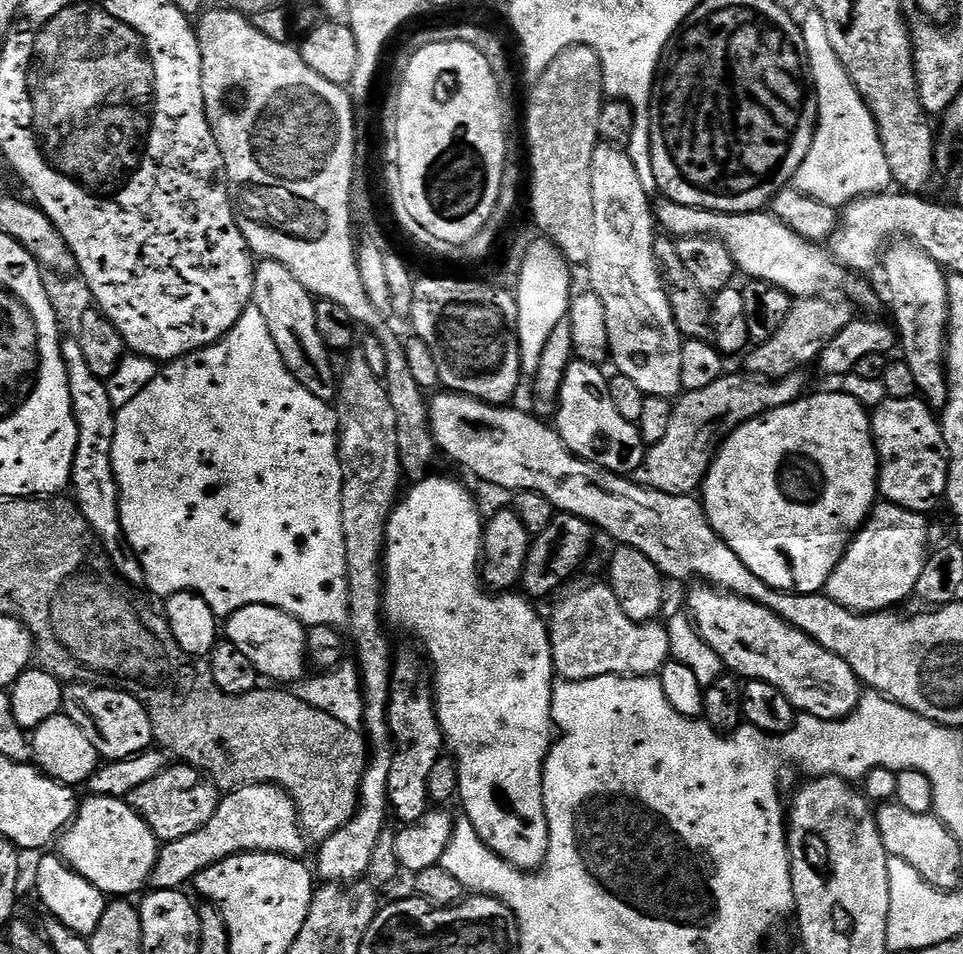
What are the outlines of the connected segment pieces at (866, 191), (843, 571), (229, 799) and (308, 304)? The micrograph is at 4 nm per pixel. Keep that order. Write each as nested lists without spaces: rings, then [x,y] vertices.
[[[817,10],[810,11],[808,17],[802,20],[804,33],[804,50],[806,53],[806,68],[810,73],[810,84],[814,89],[814,99],[818,109],[819,127],[812,133],[812,148],[809,149],[804,161],[796,170],[794,187],[804,193],[809,200],[816,200],[819,204],[827,204],[835,210],[843,209],[863,197],[880,194],[885,191],[887,184],[893,183],[890,166],[886,162],[886,154],[882,150],[880,135],[876,129],[876,119],[868,109],[868,101],[860,97],[846,70],[840,61],[837,45],[832,44],[830,25]]]
[[[892,510],[889,516],[884,516],[880,524],[865,523],[852,538],[852,543],[844,552],[838,566],[830,574],[826,595],[829,600],[848,608],[857,614],[884,614],[895,604],[900,604],[909,595],[915,593],[918,578],[922,578],[922,570],[930,555],[928,548],[928,532],[919,515],[909,514],[903,510]]]
[[[246,784],[242,788],[233,788],[231,792],[223,797],[224,801],[215,805],[211,816],[196,832],[178,838],[177,841],[165,843],[157,851],[156,865],[150,877],[153,889],[175,888],[177,890],[185,887],[184,883],[192,882],[200,872],[216,863],[223,862],[229,856],[236,856],[247,852],[275,852],[287,853],[287,826],[297,825],[296,804],[289,798],[288,793],[274,784]]]
[[[261,259],[255,265],[252,278],[252,304],[266,318],[268,336],[274,338],[274,346],[278,346],[278,354],[282,354],[282,362],[290,370],[290,374],[296,376],[296,381],[314,398],[322,398],[329,402],[337,398],[338,372],[332,369],[330,350],[322,342],[318,334],[318,322],[316,321],[316,305],[311,292],[307,292],[290,274],[282,262]]]

